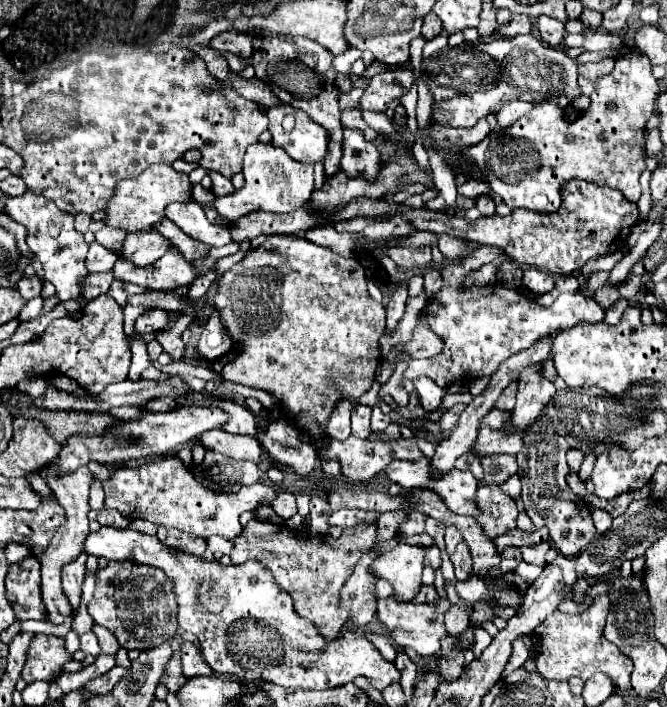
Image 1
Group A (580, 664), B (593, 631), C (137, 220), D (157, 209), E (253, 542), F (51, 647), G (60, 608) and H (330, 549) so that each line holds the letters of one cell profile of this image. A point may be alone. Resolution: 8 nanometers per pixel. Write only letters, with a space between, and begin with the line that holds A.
A B
C D
E H
F
G

